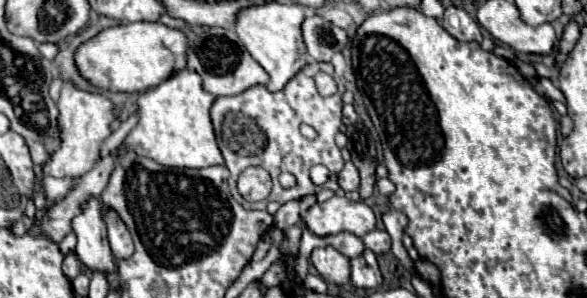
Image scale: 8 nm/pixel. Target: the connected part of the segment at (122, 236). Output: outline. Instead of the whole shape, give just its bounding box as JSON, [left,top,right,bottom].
[106,212,134,260]

